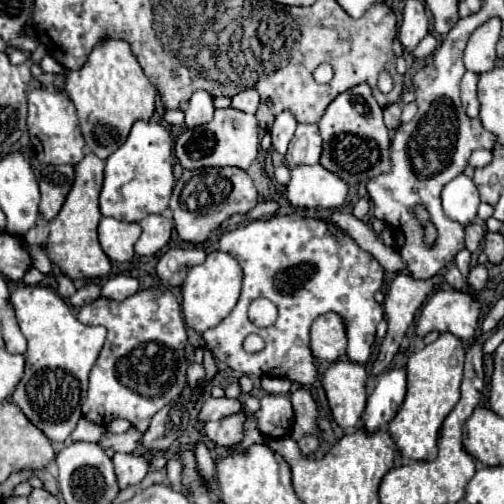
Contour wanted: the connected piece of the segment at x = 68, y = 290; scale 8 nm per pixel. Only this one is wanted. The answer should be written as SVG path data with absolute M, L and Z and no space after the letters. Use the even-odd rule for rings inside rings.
M60 275L60 277L58 277L58 293L60 293L62 297L70 297L74 291L76 291L76 287L74 287L72 279L66 277L66 275Z

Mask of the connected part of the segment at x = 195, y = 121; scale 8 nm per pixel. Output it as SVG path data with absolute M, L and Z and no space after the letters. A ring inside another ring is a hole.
M198 91L192 95L190 105L186 109L186 127L198 127L204 123L212 121L212 113L214 113L214 105L212 105L212 97L206 91Z

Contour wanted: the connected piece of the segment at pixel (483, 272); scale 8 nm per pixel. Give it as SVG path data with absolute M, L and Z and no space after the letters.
M476 265L470 269L470 277L468 277L468 283L474 285L478 291L482 291L488 283L488 269L484 265Z

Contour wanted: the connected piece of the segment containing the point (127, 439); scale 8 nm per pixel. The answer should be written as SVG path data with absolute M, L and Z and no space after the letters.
M130 427L122 435L114 435L110 431L104 431L104 435L98 441L98 445L102 449L110 449L112 447L114 451L120 451L120 453L134 453L138 449L140 441L142 441L142 433L138 429L134 429L134 427Z

